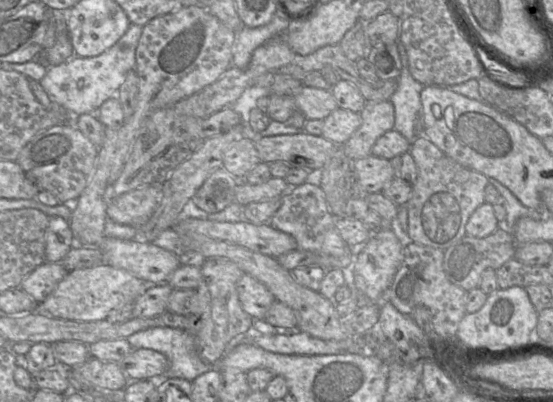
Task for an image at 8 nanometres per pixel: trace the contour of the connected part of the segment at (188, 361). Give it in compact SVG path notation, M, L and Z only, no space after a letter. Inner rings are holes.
M154 327L132 334L127 341L133 349L152 349L166 356L169 367L159 379L182 378L192 382L203 373L217 368L217 364L208 364L198 356L195 336L189 331L170 327Z

